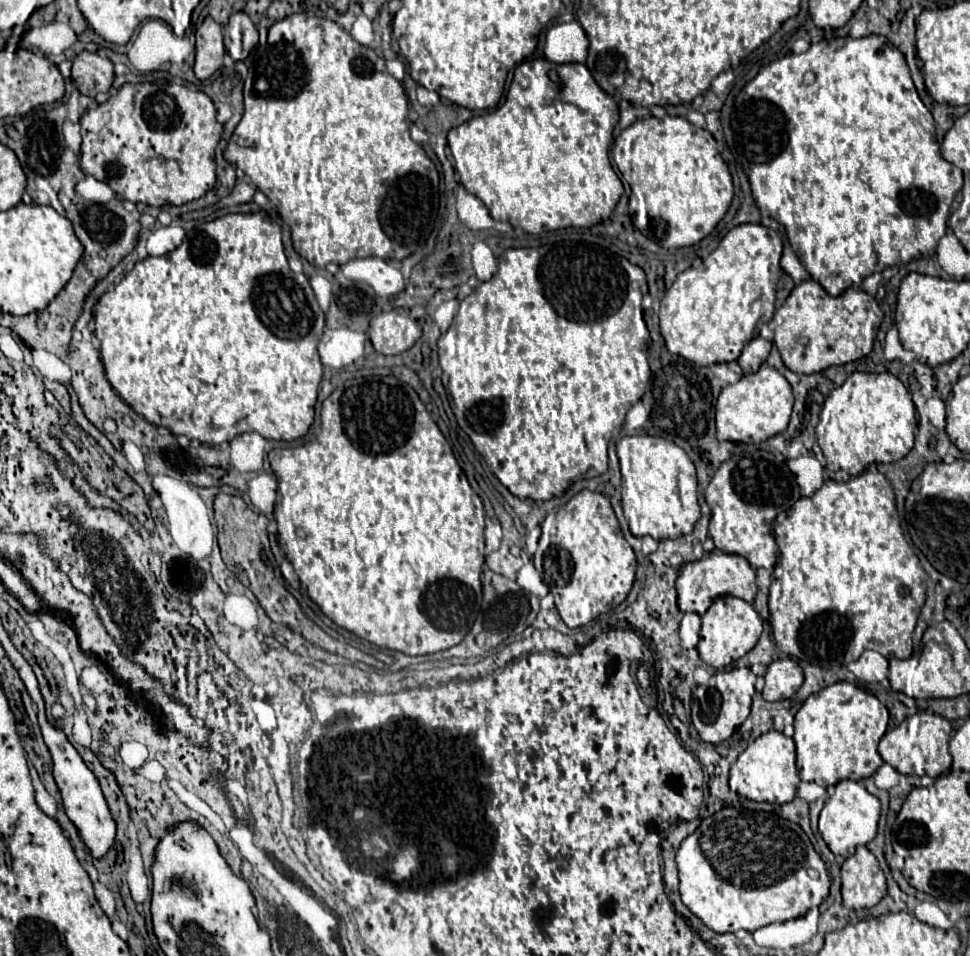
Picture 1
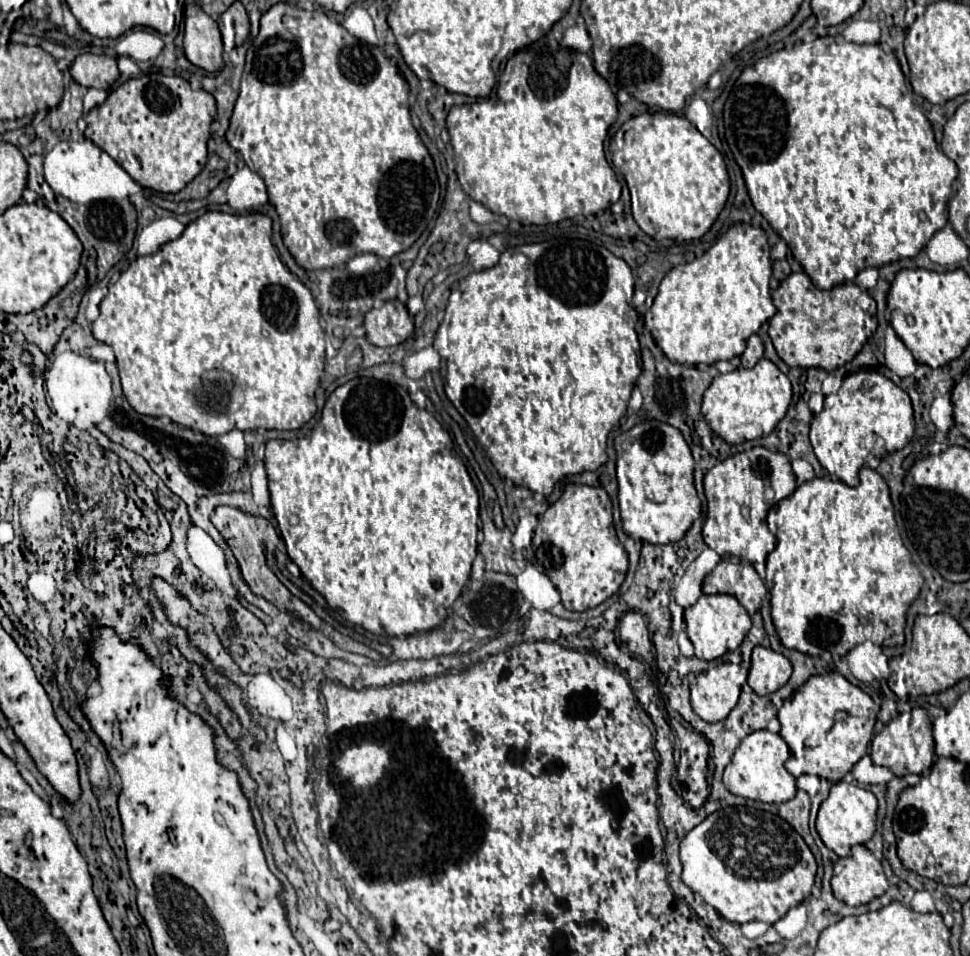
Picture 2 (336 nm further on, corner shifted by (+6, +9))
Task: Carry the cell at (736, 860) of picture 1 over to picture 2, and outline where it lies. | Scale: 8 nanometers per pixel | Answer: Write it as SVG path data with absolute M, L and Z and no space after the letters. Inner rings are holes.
M727 806L709 814L681 840L681 864L683 882L709 906L713 906L725 920L735 924L745 924L751 920L775 924L787 914L789 908L801 904L811 894L817 874L815 856L801 834L797 834L777 814L751 806Z

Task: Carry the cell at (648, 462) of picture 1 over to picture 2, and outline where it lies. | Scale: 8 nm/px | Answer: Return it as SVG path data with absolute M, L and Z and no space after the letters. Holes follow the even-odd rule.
M643 422L615 438L618 502L625 534L651 544L677 542L701 514L693 486L693 456L681 432L667 422Z

